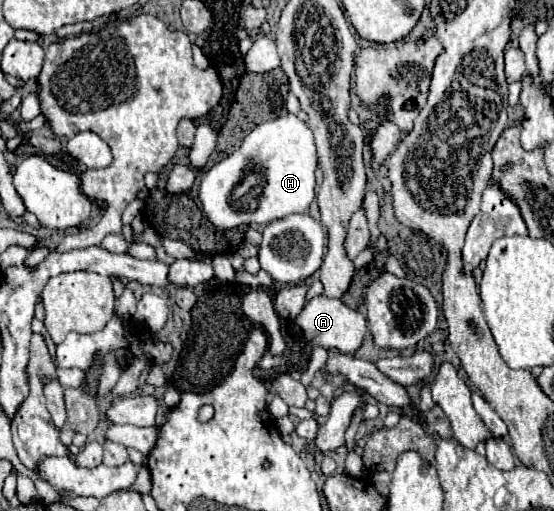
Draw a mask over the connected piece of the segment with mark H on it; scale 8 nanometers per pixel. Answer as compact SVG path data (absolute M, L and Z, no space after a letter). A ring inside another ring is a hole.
M284 115L274 121L260 123L258 127L252 129L250 135L246 135L240 149L236 149L232 155L228 155L226 159L222 159L220 163L216 163L212 169L208 169L204 173L202 183L200 183L200 195L198 195L200 203L202 203L202 211L216 229L234 229L238 225L248 225L248 223L266 225L266 223L270 223L274 219L282 219L290 213L304 213L304 211L308 211L308 205L314 199L314 185L316 185L314 171L316 171L316 145L314 145L314 135L304 121L300 121L296 115ZM252 169L262 173L262 181L264 181L262 193L256 197L256 209L242 209L234 201L228 203L228 197L232 197L232 189L238 187L242 183L244 175L248 175L248 171L252 171Z

